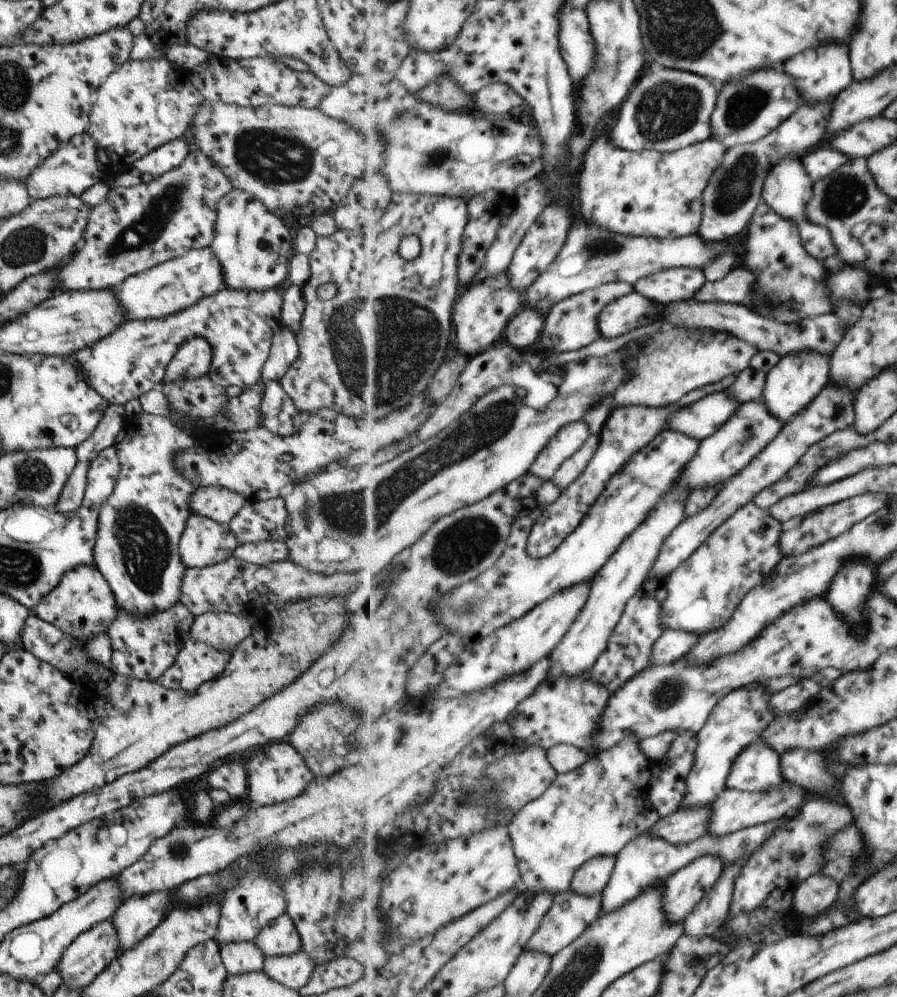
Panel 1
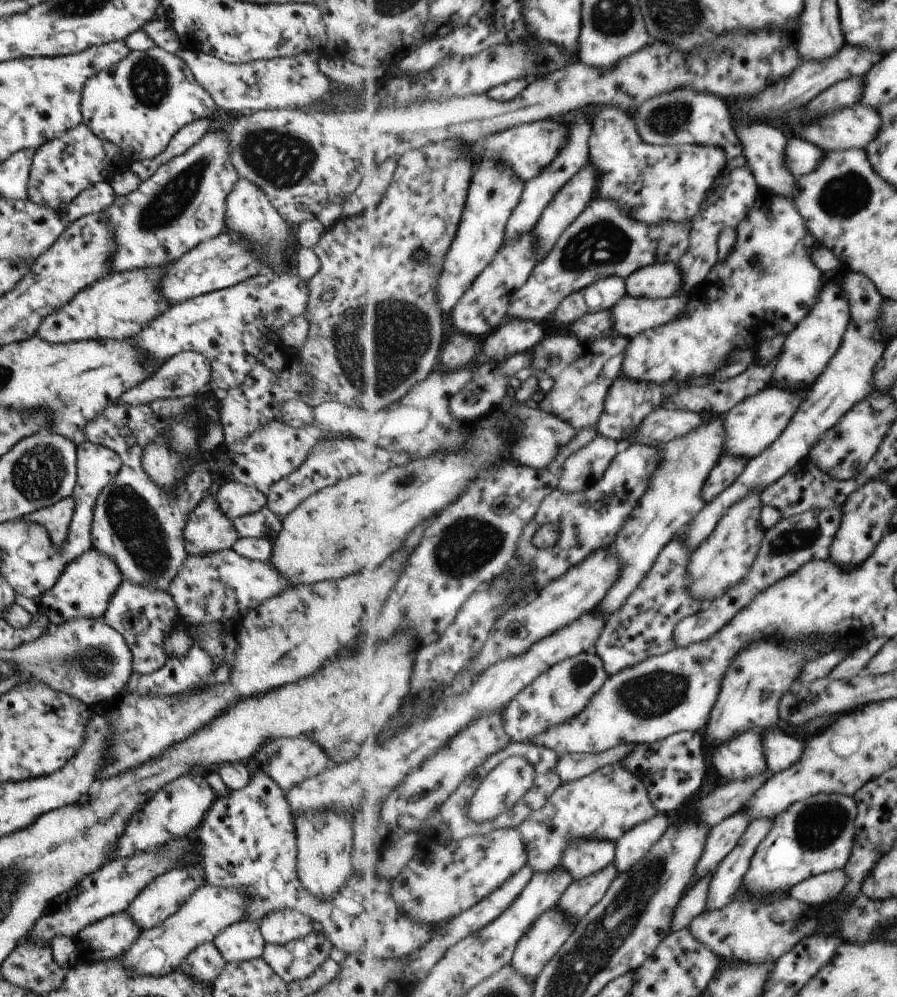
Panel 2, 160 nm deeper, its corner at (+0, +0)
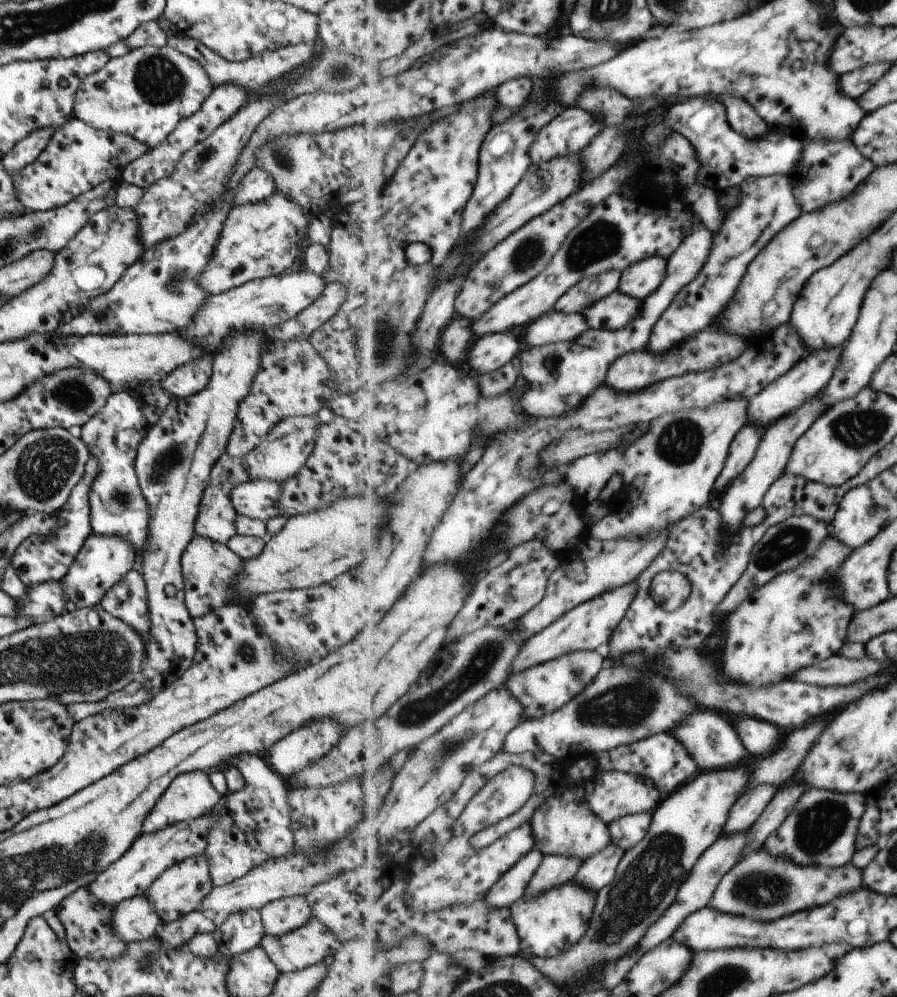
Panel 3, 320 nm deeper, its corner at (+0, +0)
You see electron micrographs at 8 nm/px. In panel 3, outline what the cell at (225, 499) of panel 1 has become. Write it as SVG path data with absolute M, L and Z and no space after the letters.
M247 479L230 494L237 515L267 522L277 513L280 505L281 483L267 479Z

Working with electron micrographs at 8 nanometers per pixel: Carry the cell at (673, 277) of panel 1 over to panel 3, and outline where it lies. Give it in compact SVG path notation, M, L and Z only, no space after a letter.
M655 255L644 258L622 272L619 290L644 301L656 292L668 273L668 260Z

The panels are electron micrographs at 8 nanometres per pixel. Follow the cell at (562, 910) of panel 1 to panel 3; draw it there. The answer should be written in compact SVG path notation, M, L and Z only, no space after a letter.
M617 843L608 844L606 849L589 857L577 873L575 881L585 888L598 892L615 880L617 869L626 850Z

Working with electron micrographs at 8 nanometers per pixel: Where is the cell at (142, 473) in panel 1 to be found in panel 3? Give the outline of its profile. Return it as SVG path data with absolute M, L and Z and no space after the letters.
M118 390L106 398L105 406L97 414L80 426L80 439L98 464L98 473L88 492L90 530L93 534L123 537L139 556L146 543L148 508L132 468L136 446L147 431L145 424L139 404L127 392Z

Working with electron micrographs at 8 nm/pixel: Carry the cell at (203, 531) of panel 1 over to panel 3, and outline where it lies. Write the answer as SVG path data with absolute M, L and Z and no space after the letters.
M223 453L211 467L209 473L209 482L203 489L201 500L198 504L197 514L194 520L194 534L199 535L213 542L226 544L227 540L236 534L234 527L234 518L236 510L230 501L231 491L248 478L248 472L244 467L242 458L235 458Z

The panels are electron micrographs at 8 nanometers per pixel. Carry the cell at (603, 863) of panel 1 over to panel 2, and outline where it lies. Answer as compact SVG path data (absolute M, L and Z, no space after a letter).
M577 837L565 849L562 864L578 881L615 863L616 854L616 844L610 840Z

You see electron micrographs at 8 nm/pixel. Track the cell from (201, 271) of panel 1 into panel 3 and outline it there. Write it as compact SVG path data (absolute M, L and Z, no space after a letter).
M279 191L256 203L233 206L223 221L208 265L198 278L199 286L216 295L247 281L290 270L295 258L303 253L308 222L302 208Z

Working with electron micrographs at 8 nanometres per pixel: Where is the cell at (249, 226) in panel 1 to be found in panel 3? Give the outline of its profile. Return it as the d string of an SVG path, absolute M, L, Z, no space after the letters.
M255 166L234 189L232 204L235 206L256 203L269 198L275 190L272 176L261 167Z

